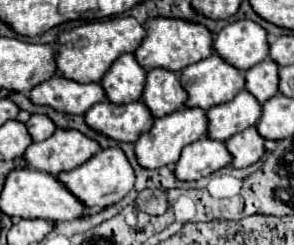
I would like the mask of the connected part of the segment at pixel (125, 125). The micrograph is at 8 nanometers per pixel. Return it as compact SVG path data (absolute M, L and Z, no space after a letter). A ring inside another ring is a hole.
M101 101L85 113L85 123L93 131L99 131L113 141L135 143L139 133L151 129L153 117L151 113L147 113L143 101L127 105L113 105L109 101Z

